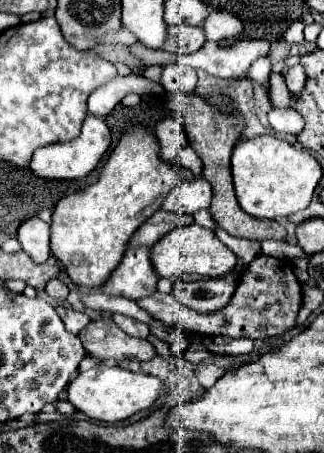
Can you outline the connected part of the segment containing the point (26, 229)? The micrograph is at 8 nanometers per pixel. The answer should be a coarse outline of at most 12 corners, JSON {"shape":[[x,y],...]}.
{"shape":[[38,216],[18,228],[22,250],[38,264],[52,256],[50,224]]}

